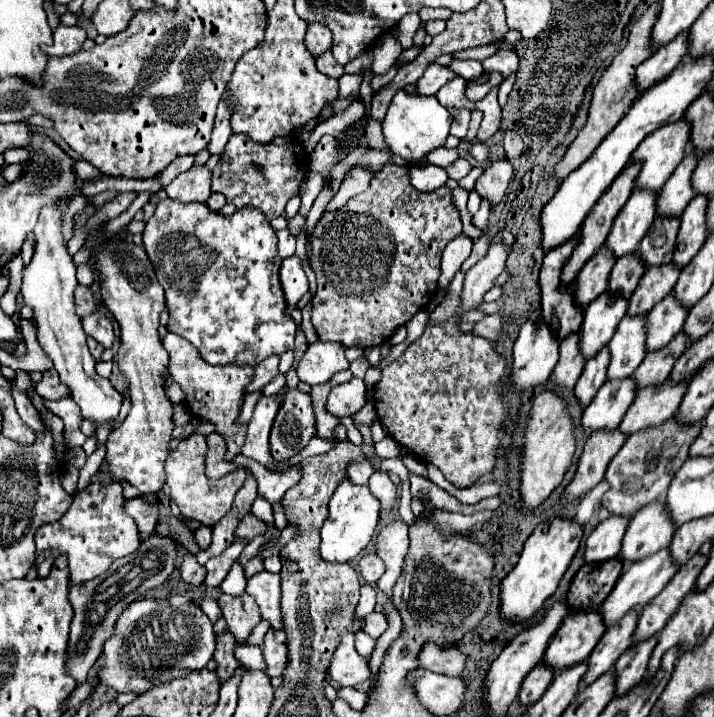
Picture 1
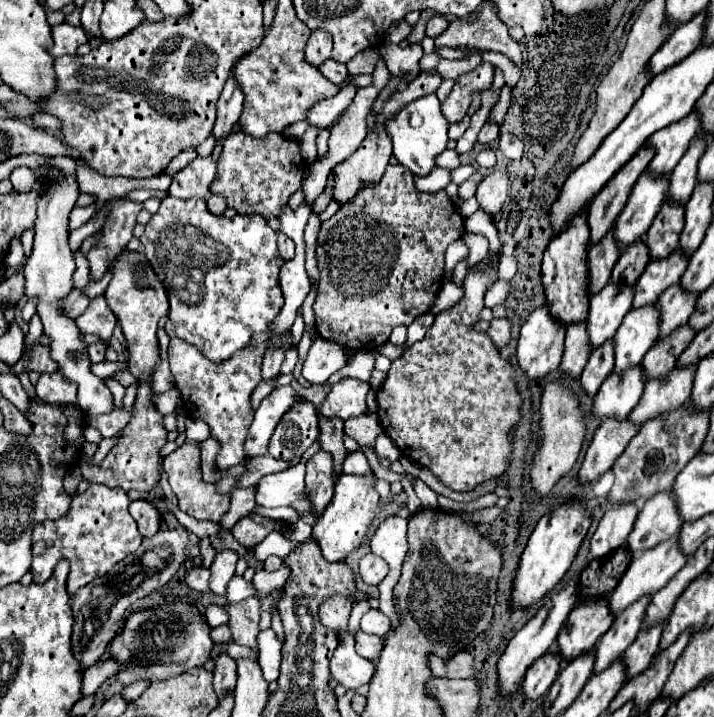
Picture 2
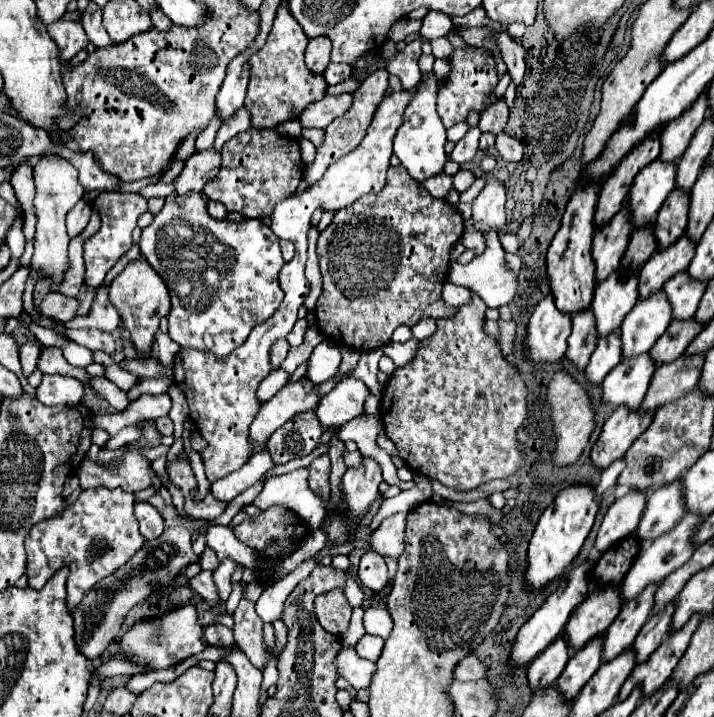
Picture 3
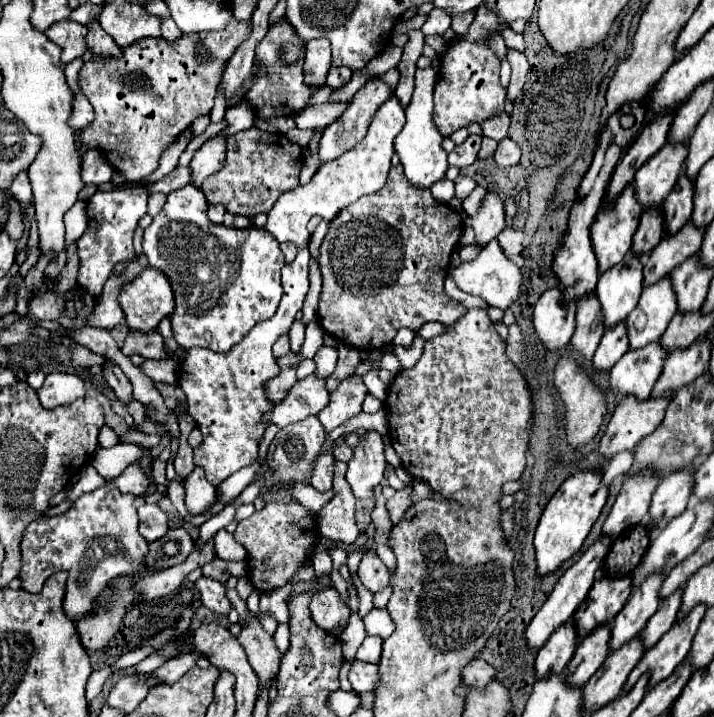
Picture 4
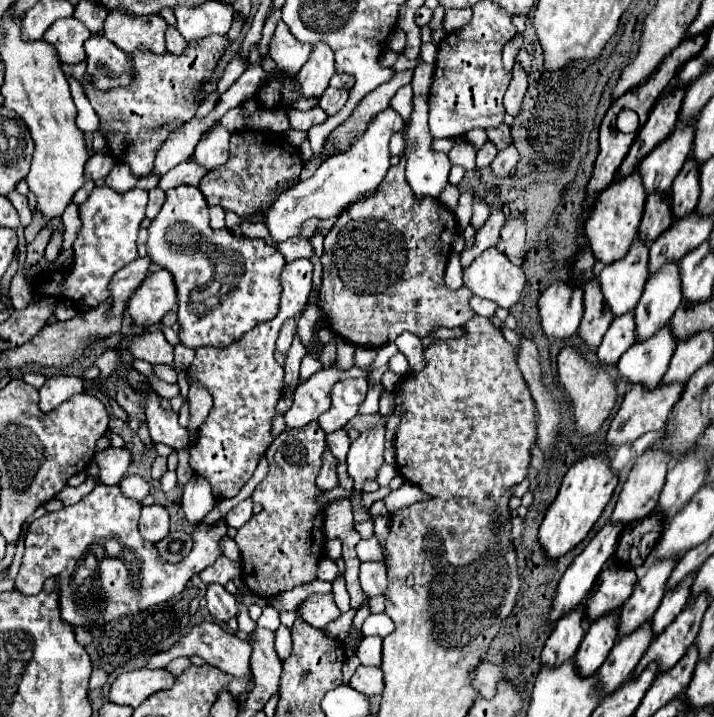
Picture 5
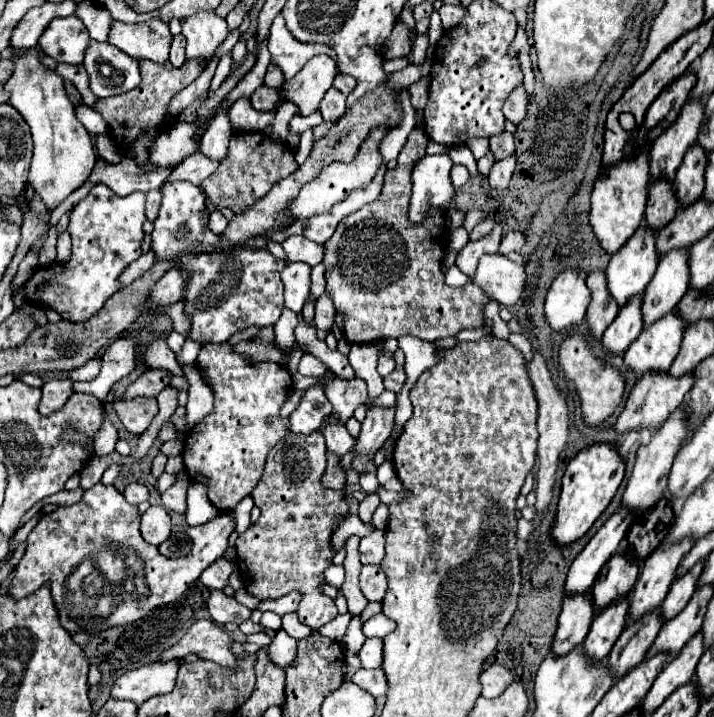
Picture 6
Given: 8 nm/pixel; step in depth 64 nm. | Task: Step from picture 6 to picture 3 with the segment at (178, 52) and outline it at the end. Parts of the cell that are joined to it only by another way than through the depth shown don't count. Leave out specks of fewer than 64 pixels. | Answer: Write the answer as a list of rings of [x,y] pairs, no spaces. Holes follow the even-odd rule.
[[[154,10],[154,12],[150,12],[150,16],[152,16],[152,22],[158,30],[170,30],[172,28],[172,20],[162,10]]]

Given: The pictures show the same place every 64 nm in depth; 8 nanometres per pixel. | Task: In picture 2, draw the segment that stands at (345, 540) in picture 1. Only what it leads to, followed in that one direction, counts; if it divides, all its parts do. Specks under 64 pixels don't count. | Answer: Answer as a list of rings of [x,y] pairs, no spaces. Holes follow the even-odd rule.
[[[374,472],[364,474],[364,476],[342,474],[336,480],[334,498],[326,506],[324,514],[320,516],[320,520],[316,522],[316,526],[312,530],[312,532],[316,532],[322,556],[328,562],[340,562],[340,560],[344,560],[352,550],[356,550],[362,544],[364,536],[368,534],[368,528],[370,528],[370,524],[372,524],[372,520],[376,516],[378,500],[380,500],[378,492],[374,490],[374,482],[376,482]]]

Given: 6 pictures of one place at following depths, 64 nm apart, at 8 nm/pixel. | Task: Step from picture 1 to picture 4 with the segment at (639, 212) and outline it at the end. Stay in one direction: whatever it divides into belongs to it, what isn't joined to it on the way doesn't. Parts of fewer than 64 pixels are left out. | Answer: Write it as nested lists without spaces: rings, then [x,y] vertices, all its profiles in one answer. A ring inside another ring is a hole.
[[[666,144],[652,156],[652,160],[646,160],[640,166],[634,176],[634,188],[642,208],[656,208],[664,202],[682,172],[686,156],[686,144]]]

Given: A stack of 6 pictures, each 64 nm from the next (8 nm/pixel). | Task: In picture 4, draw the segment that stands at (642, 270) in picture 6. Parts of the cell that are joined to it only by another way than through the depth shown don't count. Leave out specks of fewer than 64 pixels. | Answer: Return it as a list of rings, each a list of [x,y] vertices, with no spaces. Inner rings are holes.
[[[628,254],[620,264],[600,274],[596,294],[602,304],[606,326],[614,326],[624,320],[638,304],[644,280],[642,256]]]

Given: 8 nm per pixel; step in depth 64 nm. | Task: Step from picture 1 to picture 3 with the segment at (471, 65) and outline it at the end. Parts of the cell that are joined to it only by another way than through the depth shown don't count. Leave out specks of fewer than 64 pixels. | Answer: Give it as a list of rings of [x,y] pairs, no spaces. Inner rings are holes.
[[[435,59],[433,72],[440,81],[444,81],[448,77],[450,70],[452,70],[452,67],[450,66],[450,61],[448,59]]]

